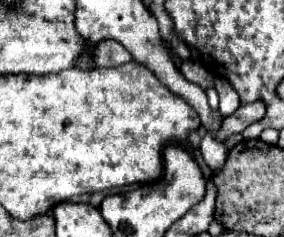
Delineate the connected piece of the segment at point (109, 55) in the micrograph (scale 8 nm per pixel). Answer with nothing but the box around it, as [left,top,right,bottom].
[94,40,132,68]

